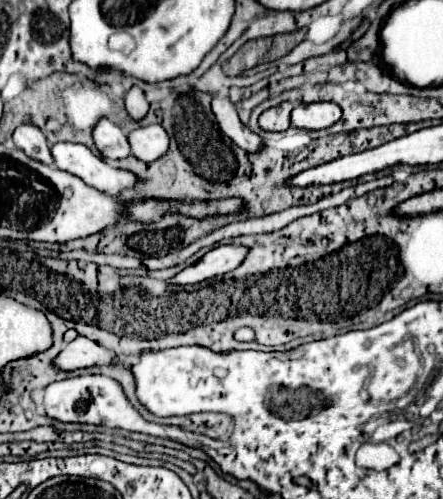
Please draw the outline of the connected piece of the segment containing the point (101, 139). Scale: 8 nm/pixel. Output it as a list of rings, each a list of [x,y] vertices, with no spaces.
[[[99,119],[93,129],[93,141],[97,151],[105,159],[123,159],[131,155],[131,147],[127,143],[127,135],[113,125],[109,119]]]

